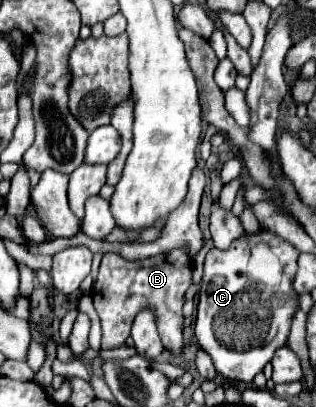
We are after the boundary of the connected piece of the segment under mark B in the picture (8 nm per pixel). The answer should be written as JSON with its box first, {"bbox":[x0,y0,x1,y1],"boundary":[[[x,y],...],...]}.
{"bbox":[94,250,192,354],"boundary":[[[172,250],[158,256],[150,256],[144,260],[126,260],[116,254],[106,254],[100,264],[98,278],[94,282],[94,308],[102,320],[102,350],[118,348],[130,336],[130,326],[136,314],[144,308],[156,314],[156,324],[164,346],[172,354],[182,354],[184,338],[182,338],[182,304],[184,294],[190,286],[192,266],[184,250]]]}

